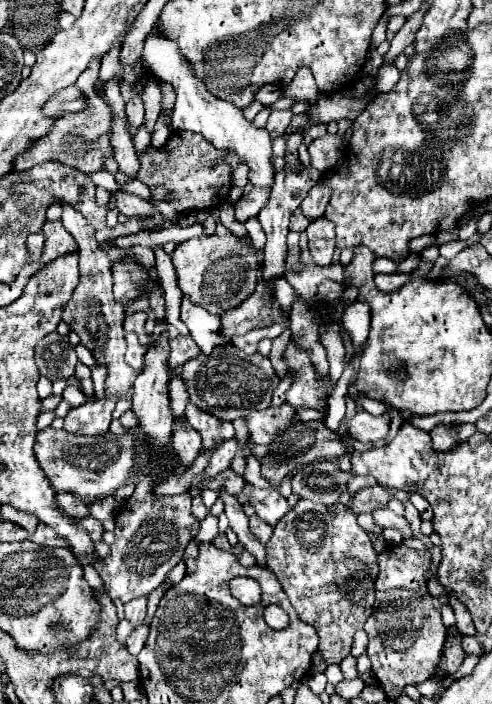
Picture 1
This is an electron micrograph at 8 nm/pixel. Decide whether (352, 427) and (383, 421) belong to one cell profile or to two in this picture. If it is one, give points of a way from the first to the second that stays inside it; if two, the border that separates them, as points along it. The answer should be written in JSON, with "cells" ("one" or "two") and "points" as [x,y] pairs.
{"cells":"one","points":[[367,425]]}

